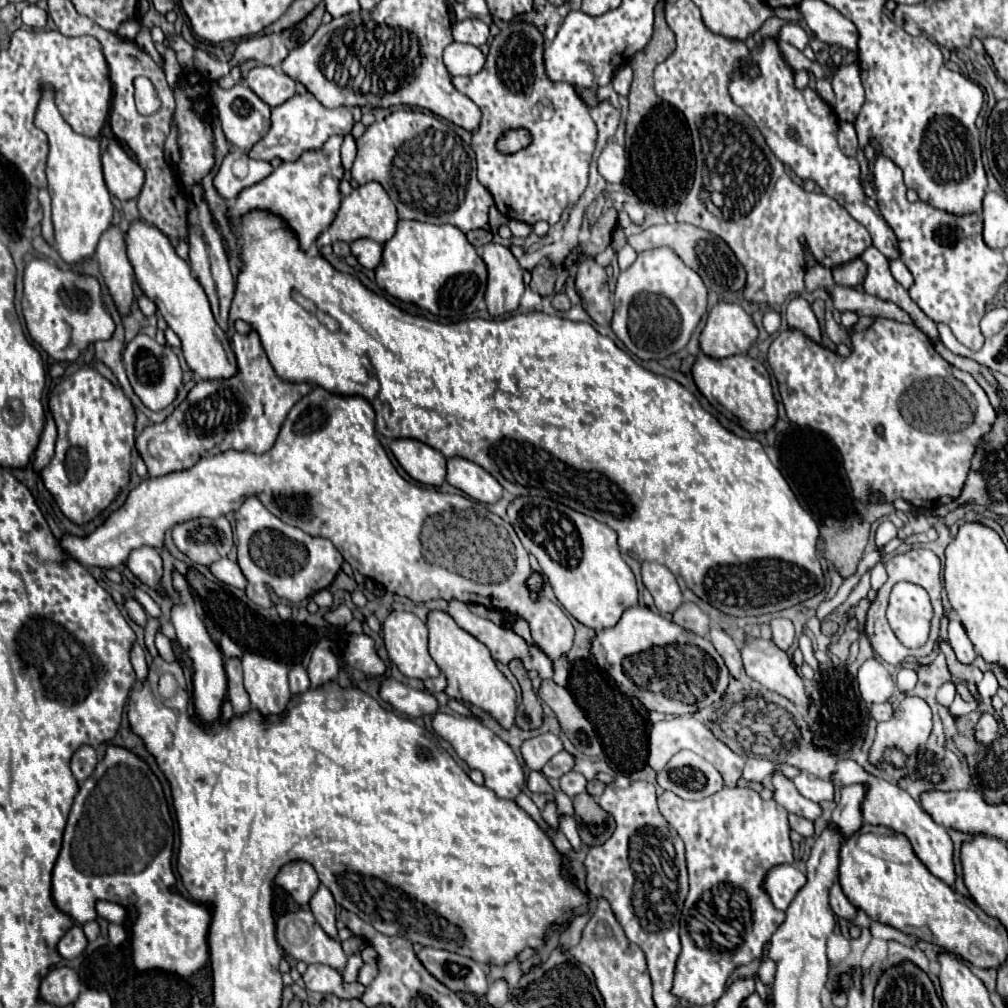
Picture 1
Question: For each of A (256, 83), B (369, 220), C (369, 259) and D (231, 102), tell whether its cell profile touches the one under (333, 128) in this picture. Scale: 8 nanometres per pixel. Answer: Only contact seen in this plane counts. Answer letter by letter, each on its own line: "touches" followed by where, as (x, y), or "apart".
A: touches (284, 102)
B: apart
C: apart
D: touches (266, 134)

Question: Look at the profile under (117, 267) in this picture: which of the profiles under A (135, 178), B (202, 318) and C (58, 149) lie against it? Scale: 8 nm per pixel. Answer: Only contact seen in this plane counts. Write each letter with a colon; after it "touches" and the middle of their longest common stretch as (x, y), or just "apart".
A: apart
B: touches (127, 256)
C: touches (99, 239)

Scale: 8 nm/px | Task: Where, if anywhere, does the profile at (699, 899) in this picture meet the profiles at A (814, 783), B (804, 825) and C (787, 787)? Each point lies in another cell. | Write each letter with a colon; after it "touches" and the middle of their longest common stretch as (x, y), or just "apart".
A: apart
B: touches (788, 821)
C: touches (781, 805)

